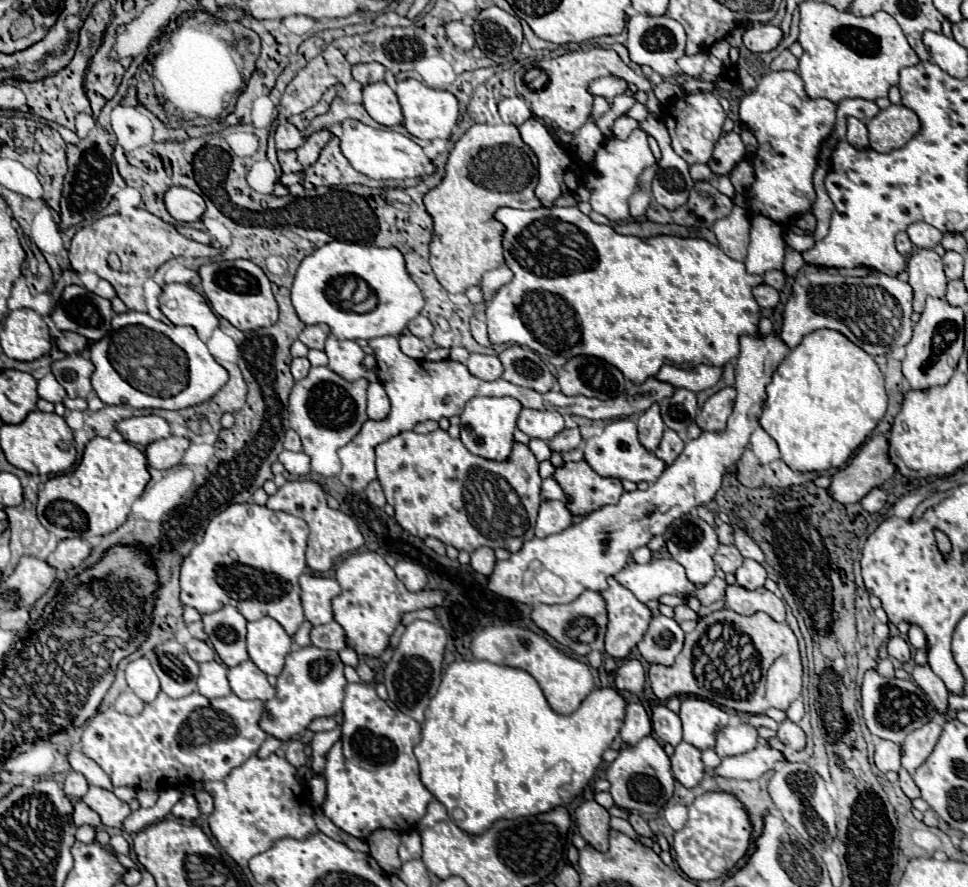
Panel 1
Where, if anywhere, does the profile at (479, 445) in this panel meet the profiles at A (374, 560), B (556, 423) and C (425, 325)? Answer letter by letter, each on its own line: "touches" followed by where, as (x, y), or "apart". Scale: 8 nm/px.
A: apart
B: touches (517, 418)
C: apart

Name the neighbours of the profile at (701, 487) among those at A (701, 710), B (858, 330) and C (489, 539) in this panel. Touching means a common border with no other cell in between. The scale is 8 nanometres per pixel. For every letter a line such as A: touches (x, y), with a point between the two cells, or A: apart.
A: apart
B: touches (782, 341)
C: touches (523, 544)

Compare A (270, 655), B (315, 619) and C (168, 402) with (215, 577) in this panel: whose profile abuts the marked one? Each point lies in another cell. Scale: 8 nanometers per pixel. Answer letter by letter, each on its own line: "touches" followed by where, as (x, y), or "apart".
A: touches (276, 620)
B: touches (299, 594)
C: apart

